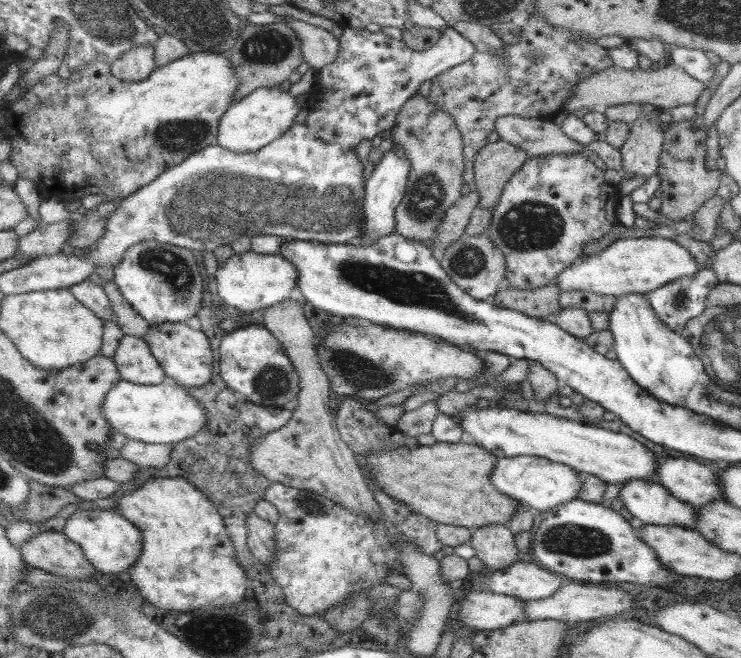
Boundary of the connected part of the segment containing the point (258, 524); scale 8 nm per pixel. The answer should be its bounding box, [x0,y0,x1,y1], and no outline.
[247,512,276,564]

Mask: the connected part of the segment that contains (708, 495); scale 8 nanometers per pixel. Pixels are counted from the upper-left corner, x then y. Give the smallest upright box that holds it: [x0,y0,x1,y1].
[654,458,725,508]

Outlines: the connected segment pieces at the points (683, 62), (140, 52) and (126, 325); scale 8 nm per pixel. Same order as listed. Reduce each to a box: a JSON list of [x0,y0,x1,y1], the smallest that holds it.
[[669,45,715,87],[111,46,157,82],[102,282,149,338]]

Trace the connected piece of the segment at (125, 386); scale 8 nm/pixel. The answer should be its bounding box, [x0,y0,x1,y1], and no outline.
[102,379,206,444]

